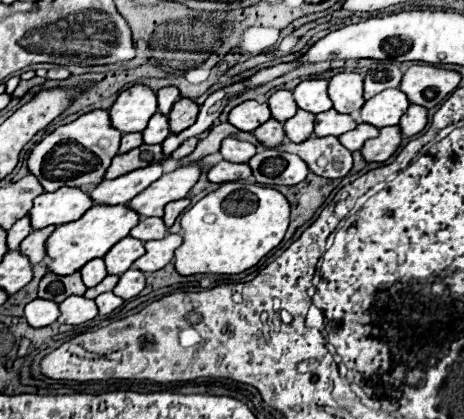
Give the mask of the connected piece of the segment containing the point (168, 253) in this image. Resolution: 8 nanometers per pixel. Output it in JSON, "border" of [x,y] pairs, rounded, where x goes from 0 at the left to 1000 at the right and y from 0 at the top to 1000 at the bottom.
{"border":[[[362,558],[336,578],[319,578],[310,582],[315,592],[315,606],[306,616],[297,616],[284,640],[310,649],[310,654],[323,654],[323,649],[336,649],[345,640],[353,640],[371,616],[375,616],[375,601],[379,592],[392,582],[392,563],[388,558]]]}

